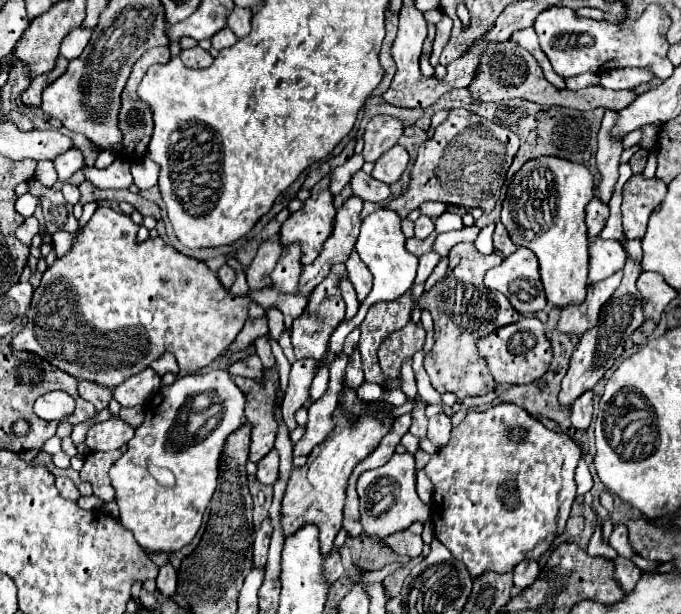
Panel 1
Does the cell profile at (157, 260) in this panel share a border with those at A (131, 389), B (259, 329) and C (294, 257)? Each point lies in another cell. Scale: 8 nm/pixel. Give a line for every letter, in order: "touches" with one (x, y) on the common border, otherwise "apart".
A: touches (130, 376)
B: touches (238, 333)
C: touches (283, 293)

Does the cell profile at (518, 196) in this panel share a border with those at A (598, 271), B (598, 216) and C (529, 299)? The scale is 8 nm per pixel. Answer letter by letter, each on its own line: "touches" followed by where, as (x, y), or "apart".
A: touches (589, 260)
B: touches (585, 217)
C: touches (538, 271)

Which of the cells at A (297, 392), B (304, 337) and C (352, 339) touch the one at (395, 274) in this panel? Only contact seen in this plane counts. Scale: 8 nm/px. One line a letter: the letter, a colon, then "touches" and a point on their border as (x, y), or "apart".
A: touches (310, 385)
B: touches (330, 337)
C: touches (346, 337)

